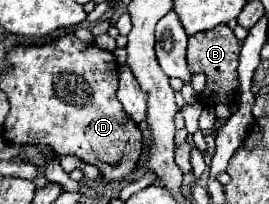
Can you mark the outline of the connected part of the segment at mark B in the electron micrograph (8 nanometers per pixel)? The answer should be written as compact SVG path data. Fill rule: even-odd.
M228 25L222 27L214 27L210 31L192 35L188 39L188 67L192 73L202 71L206 75L206 87L198 93L198 101L206 107L214 107L218 103L224 103L228 107L232 107L236 103L238 97L238 57L240 57L240 49L242 49L244 41L236 39L232 29Z

